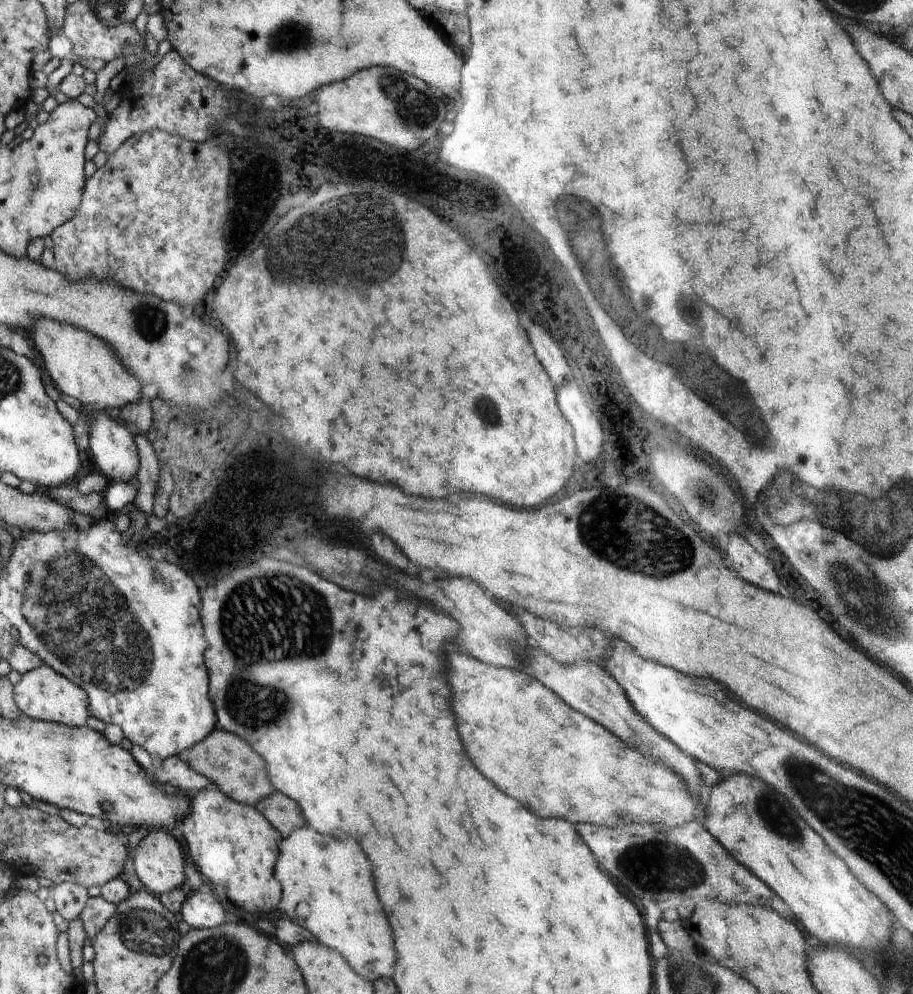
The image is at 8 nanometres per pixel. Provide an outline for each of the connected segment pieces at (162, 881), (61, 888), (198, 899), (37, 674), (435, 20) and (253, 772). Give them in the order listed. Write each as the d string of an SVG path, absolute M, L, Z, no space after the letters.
M153 829L137 844L133 854L135 872L142 888L159 897L173 888L181 887L184 880L184 853L180 843L164 829Z
M71 882L55 885L51 897L56 904L56 910L58 910L64 920L69 922L80 916L89 899L85 886Z
M207 887L187 897L183 902L181 914L191 929L211 929L225 921L222 906Z
M42 664L34 670L25 672L14 686L17 707L23 716L31 719L60 723L71 727L81 727L88 720L88 693L74 684L68 677L57 673L49 665Z
M426 9L423 16L449 47L462 46L462 48L468 50L470 27L467 15L449 13L438 9Z
M215 728L204 740L194 744L185 753L184 758L198 774L209 780L210 786L216 786L236 802L254 807L259 800L274 791L262 756L243 738L222 728Z

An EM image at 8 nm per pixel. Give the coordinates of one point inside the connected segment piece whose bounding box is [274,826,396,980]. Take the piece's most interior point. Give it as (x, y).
(333, 877)

